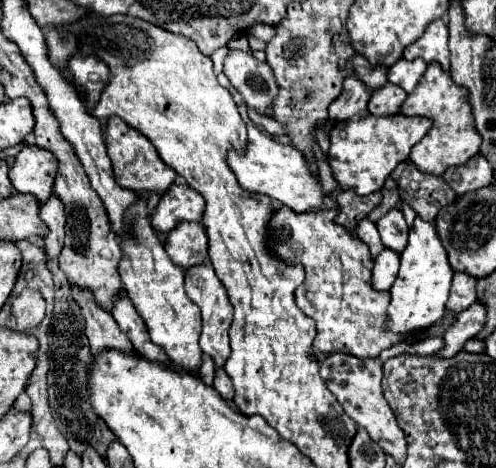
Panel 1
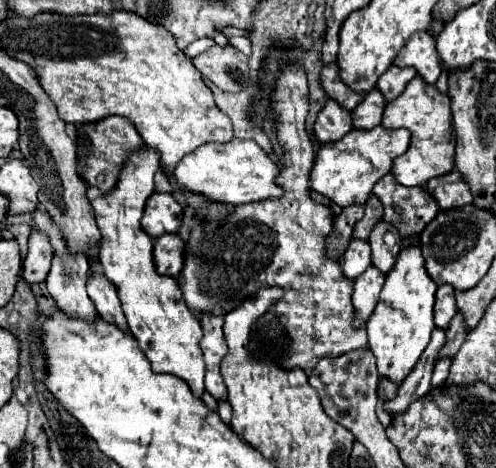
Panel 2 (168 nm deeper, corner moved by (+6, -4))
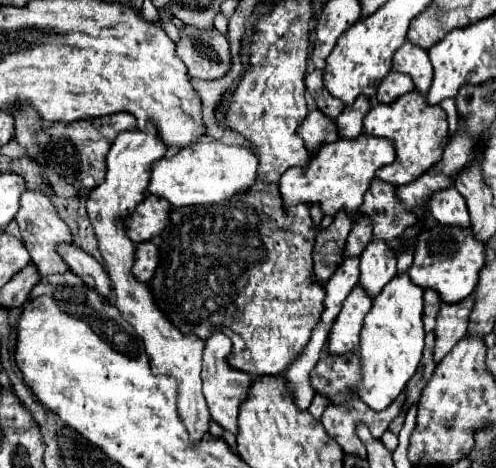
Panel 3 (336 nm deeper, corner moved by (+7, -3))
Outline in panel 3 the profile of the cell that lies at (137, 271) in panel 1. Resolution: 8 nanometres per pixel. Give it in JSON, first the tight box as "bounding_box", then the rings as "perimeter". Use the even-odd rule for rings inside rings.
{"bounding_box":[88,123,210,441],"perimeter":[[[148,123],[144,131],[132,129],[132,131],[122,131],[108,155],[106,155],[106,179],[100,183],[96,189],[88,193],[88,217],[94,225],[98,243],[100,243],[100,253],[104,257],[104,265],[108,269],[108,275],[112,279],[112,287],[116,293],[116,307],[120,309],[122,317],[136,329],[136,333],[142,337],[146,355],[150,359],[150,367],[154,375],[172,375],[178,385],[178,415],[190,435],[190,441],[200,441],[204,433],[208,433],[210,425],[210,413],[202,395],[202,379],[200,379],[200,369],[202,369],[202,347],[204,341],[198,339],[196,335],[182,335],[156,307],[152,293],[148,293],[148,285],[140,283],[132,277],[132,257],[134,257],[134,243],[126,237],[122,225],[122,219],[126,213],[134,211],[136,205],[144,199],[146,187],[148,187],[148,169],[152,167],[154,161],[162,159],[166,155],[164,143],[160,141],[156,133],[156,125]]]}

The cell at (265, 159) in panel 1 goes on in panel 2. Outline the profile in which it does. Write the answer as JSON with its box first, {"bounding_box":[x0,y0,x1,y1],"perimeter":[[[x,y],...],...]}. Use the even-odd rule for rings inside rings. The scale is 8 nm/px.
{"bounding_box":[173,138,285,206],"perimeter":[[[233,138],[225,144],[205,144],[187,154],[175,168],[173,176],[185,190],[205,194],[213,202],[225,202],[231,206],[261,202],[269,198],[283,198],[285,190],[277,186],[277,174],[281,168],[269,158],[269,154],[253,140]]]}

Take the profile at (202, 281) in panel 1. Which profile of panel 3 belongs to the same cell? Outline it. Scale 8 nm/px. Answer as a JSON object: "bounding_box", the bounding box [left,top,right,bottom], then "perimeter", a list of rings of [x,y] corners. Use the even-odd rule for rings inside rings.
{"bounding_box":[202,333,252,433],"perimeter":[[[212,333],[212,337],[206,341],[204,345],[204,363],[202,363],[202,381],[204,381],[204,397],[210,409],[210,417],[212,421],[216,421],[224,431],[230,433],[238,433],[238,407],[242,405],[242,401],[248,399],[248,389],[252,385],[252,377],[248,373],[236,371],[232,367],[228,367],[226,357],[232,349],[232,343],[226,335],[222,333]]]}

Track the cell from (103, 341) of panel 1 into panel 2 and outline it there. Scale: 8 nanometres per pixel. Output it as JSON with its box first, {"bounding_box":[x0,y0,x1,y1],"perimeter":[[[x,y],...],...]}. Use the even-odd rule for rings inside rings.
{"bounding_box":[31,208,99,322],"perimeter":[[[37,208],[33,212],[33,222],[31,222],[33,228],[39,228],[43,232],[47,232],[51,236],[51,244],[53,244],[53,250],[55,250],[55,256],[53,256],[53,264],[51,264],[51,270],[47,274],[47,290],[49,294],[55,298],[57,306],[61,312],[65,314],[71,314],[71,318],[79,318],[79,320],[85,320],[85,322],[97,322],[99,320],[99,314],[93,306],[93,302],[89,300],[87,296],[87,276],[89,276],[89,262],[85,258],[85,254],[77,254],[73,256],[67,246],[65,246],[65,240],[61,236],[61,230],[51,222],[49,214],[43,212],[41,208]]]}

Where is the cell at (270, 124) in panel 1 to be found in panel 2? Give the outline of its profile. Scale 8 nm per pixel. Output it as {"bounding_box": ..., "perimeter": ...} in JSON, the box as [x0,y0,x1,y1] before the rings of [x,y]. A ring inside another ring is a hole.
{"bounding_box":[183,38,215,58],"perimeter":[[[201,38],[192,42],[185,50],[183,50],[183,52],[185,52],[187,56],[193,58],[200,53],[207,51],[207,49],[212,47],[214,44],[215,42],[211,38]]]}

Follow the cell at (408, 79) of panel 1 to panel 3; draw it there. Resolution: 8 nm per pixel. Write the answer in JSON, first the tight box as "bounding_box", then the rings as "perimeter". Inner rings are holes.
{"bounding_box":[376,71,414,103],"perimeter":[[[390,71],[390,73],[384,77],[384,81],[380,83],[380,87],[378,87],[376,101],[378,101],[378,103],[392,103],[392,101],[396,101],[398,97],[402,97],[404,93],[410,93],[412,87],[414,87],[414,85],[412,85],[412,79],[408,79],[408,75]]]}

